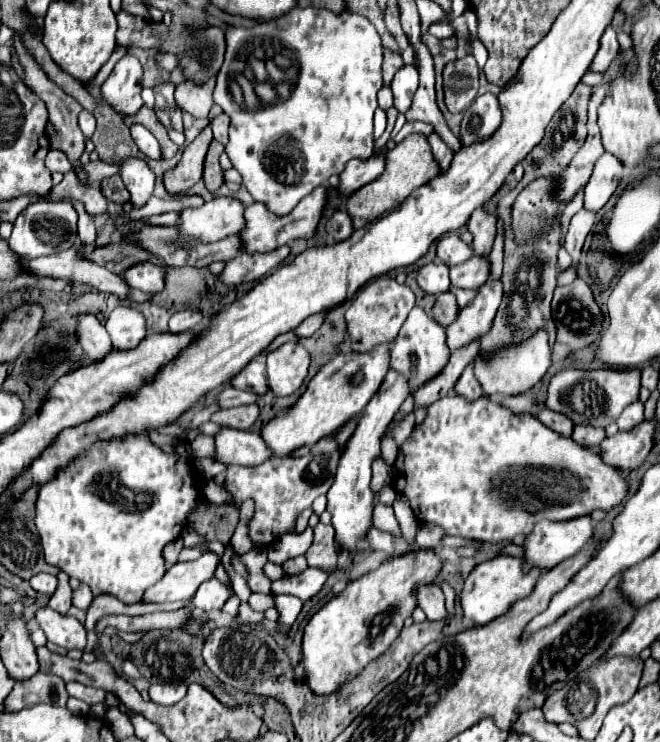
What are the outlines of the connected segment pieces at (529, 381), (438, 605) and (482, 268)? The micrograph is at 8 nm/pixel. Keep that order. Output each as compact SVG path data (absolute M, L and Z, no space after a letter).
M540 333L536 337L530 337L528 341L522 341L516 347L492 353L490 359L476 357L474 361L476 361L476 377L488 397L492 397L496 393L518 395L518 393L524 393L526 389L534 387L546 375L546 371L550 367L548 337L546 337L546 333Z
M438 583L422 585L416 591L416 597L418 597L418 605L424 609L424 613L426 613L426 617L430 621L436 621L436 619L444 619L446 617L444 593L442 593L442 589L440 589Z
M472 257L462 265L450 269L450 281L460 289L480 289L490 277L490 263L484 257Z

